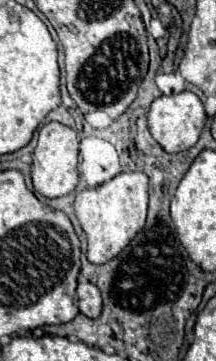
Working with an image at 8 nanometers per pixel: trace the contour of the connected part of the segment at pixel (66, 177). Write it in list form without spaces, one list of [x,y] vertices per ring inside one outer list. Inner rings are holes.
[[[48,122],[40,128],[38,146],[32,154],[32,182],[34,190],[44,198],[60,198],[70,194],[78,184],[78,146],[80,138],[76,130],[60,124]]]

